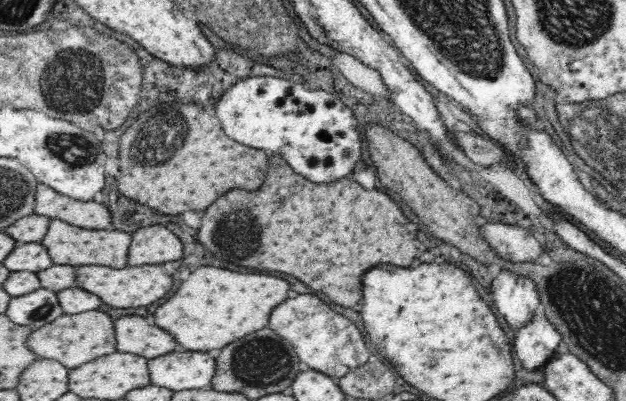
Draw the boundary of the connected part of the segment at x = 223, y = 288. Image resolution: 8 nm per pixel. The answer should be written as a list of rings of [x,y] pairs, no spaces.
[[[200,266],[176,294],[156,310],[156,324],[168,330],[186,350],[216,350],[268,326],[270,312],[288,298],[290,284],[266,274],[240,274],[214,266]]]

